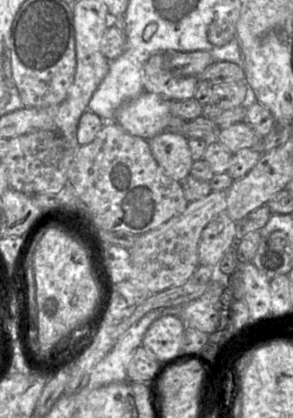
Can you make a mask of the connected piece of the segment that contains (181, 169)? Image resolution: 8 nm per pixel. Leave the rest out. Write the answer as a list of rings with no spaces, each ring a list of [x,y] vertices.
[[[163,131],[148,140],[151,153],[160,167],[179,182],[190,174],[194,161],[188,139],[184,134]]]

